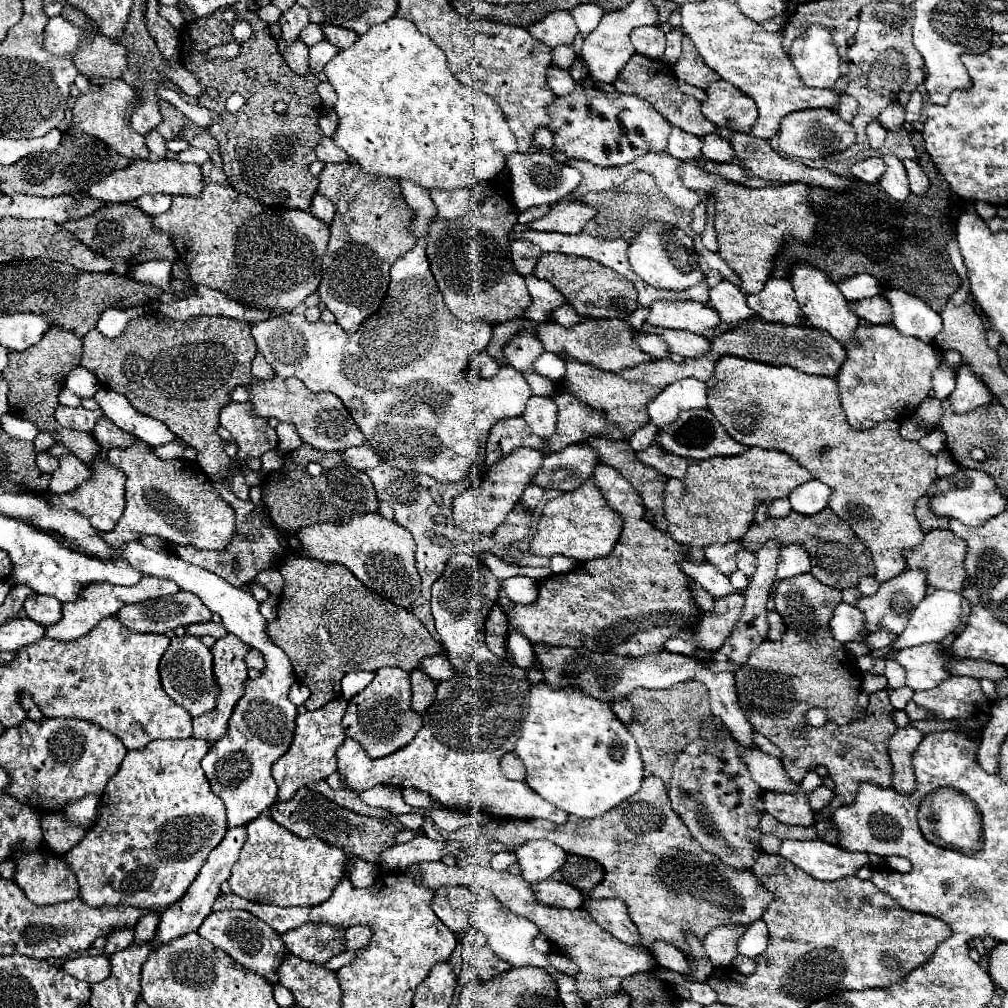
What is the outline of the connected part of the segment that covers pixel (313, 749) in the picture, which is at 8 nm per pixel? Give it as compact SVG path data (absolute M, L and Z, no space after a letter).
M334 699L326 707L320 707L316 711L306 711L296 717L294 739L286 755L272 765L272 777L278 783L278 801L292 799L300 787L326 779L330 773L336 771L336 749L344 743L346 737L342 727L342 717L346 707L348 707L346 699Z

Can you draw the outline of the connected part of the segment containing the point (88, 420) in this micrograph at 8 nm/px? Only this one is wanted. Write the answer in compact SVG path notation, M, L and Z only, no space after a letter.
M58 407L56 409L56 421L60 425L80 425L82 429L92 429L98 421L98 417L102 415L100 409L96 411L88 411L84 407Z

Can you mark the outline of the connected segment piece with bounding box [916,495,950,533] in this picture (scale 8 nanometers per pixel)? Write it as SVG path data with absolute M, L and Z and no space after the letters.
M928 495L918 499L918 503L916 503L916 519L918 519L924 533L928 533L932 529L948 529L950 527L950 519L938 517L938 515L934 515L930 511L930 497Z

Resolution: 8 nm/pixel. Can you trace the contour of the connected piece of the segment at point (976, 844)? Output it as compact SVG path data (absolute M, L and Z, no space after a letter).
M942 787L932 793L928 793L918 809L918 823L922 835L938 845L938 847L948 847L966 855L972 855L982 849L982 823L980 823L980 811L977 805L964 793Z

